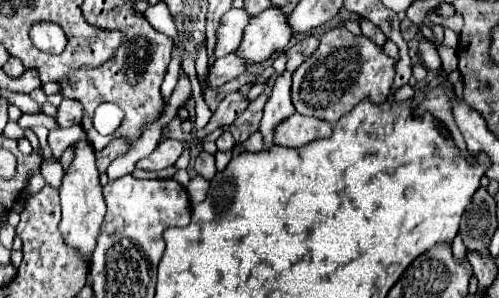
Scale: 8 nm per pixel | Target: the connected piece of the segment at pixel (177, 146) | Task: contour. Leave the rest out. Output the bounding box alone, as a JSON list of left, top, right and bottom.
[136,139,184,171]

